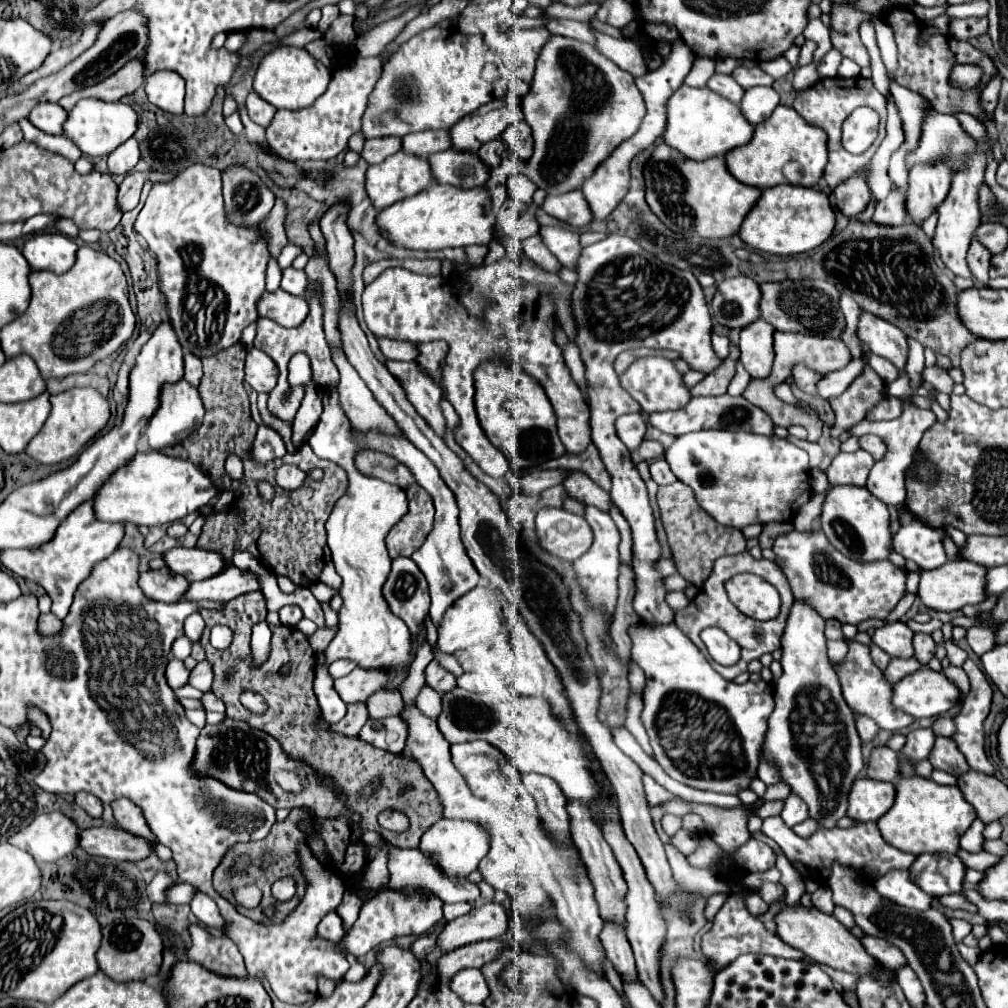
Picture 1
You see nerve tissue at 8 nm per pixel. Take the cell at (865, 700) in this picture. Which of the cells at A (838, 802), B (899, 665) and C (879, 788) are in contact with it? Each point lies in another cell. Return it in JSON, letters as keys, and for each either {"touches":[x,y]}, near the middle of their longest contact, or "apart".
{"A":{"touches":[841,689]},"B":{"touches":[886,678]},"C":"apart"}

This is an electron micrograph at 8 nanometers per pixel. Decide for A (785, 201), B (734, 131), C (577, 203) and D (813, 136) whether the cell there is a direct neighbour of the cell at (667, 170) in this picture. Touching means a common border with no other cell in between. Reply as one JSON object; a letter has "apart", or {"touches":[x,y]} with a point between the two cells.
{"A":{"touches":[750,211]},"B":{"touches":[690,158]},"C":"apart","D":{"touches":[737,178]}}

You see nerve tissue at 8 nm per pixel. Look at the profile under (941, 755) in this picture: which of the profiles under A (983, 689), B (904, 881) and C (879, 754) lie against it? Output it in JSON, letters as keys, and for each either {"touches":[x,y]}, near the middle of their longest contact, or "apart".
{"A":{"touches":[961,751]},"B":"apart","C":"apart"}

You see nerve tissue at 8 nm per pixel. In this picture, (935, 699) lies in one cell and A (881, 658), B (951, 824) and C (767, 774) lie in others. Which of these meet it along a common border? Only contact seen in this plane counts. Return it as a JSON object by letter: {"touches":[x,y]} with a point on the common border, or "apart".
{"A":"apart","B":"apart","C":"apart"}

